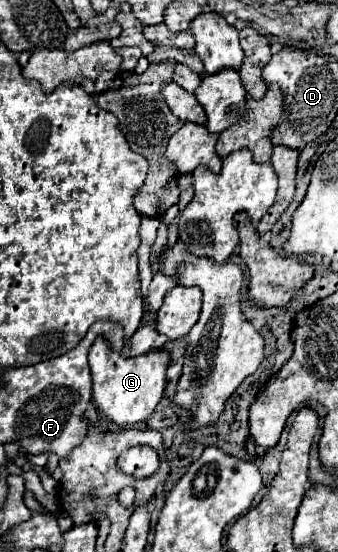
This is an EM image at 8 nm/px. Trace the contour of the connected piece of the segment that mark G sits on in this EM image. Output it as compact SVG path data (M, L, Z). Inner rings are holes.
M97 337L97 341L89 351L95 407L117 425L131 425L145 421L153 413L159 399L163 397L163 389L167 385L165 369L169 361L171 357L165 349L149 349L143 355L127 357L119 351L109 349L105 337Z

